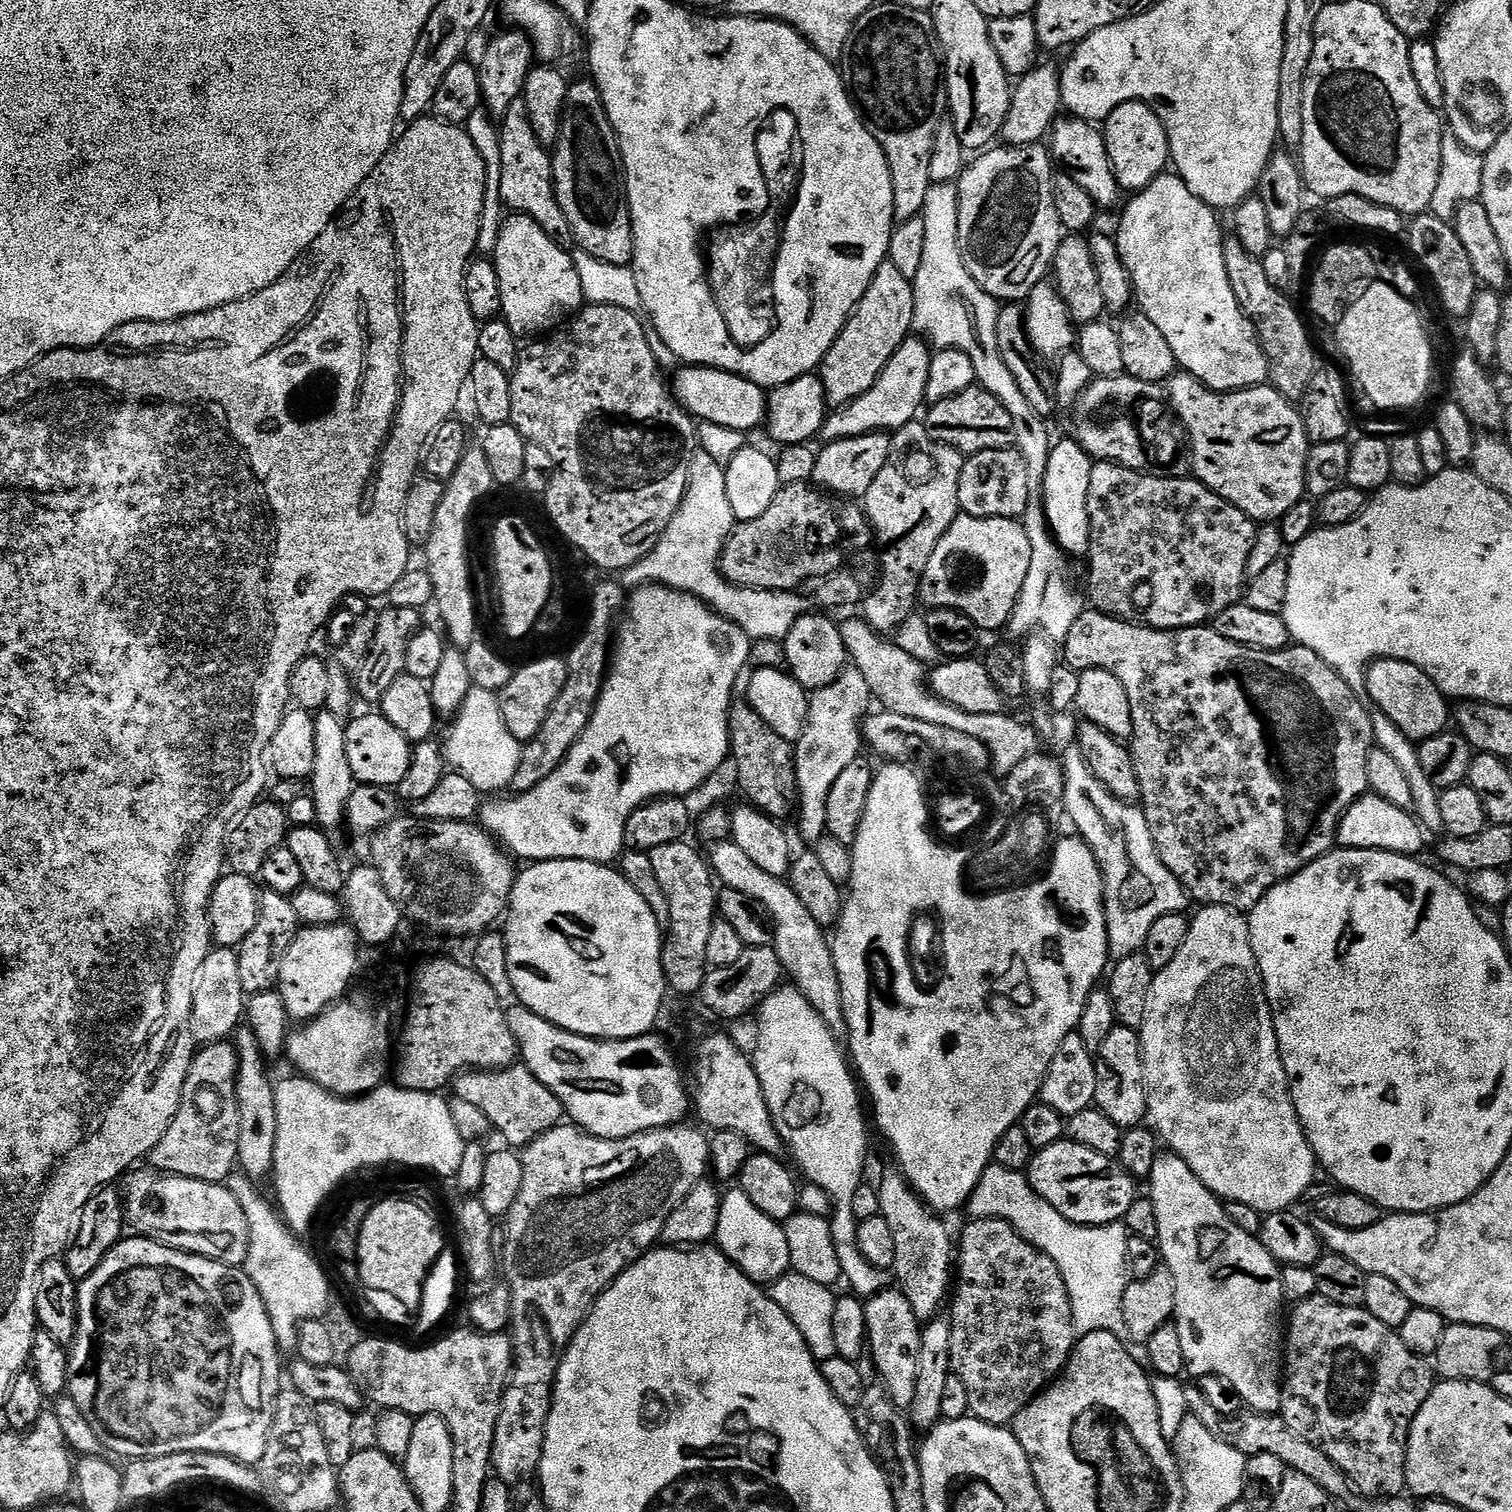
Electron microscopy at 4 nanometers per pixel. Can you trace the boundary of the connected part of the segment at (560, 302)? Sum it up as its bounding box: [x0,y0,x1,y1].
[492,215,584,340]

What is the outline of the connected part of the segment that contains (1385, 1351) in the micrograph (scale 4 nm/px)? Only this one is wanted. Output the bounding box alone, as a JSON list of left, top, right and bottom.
[1279,1298,1434,1498]

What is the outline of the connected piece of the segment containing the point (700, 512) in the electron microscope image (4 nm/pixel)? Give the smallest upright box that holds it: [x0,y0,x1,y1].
[619,451,809,641]

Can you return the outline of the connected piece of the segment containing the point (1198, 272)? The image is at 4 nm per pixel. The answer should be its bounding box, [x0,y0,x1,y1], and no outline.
[1114,174,1269,392]

